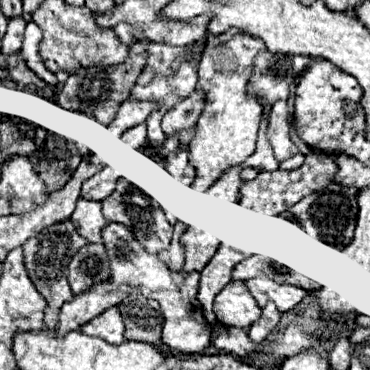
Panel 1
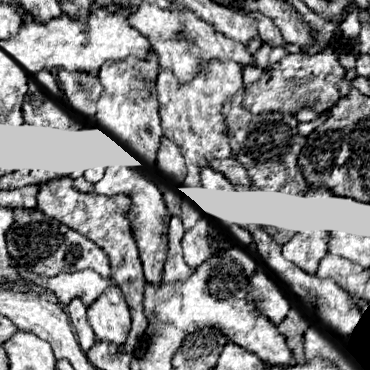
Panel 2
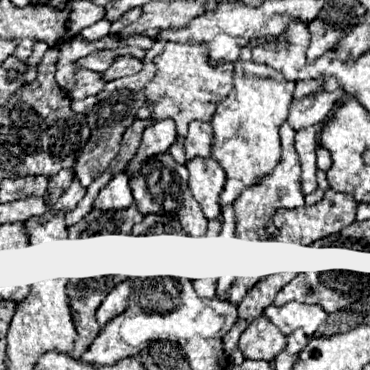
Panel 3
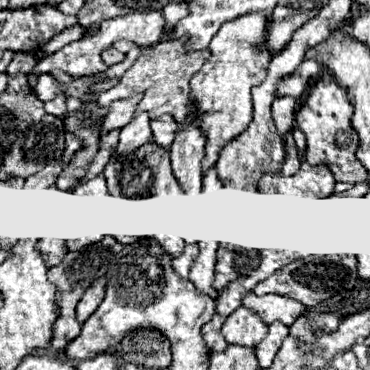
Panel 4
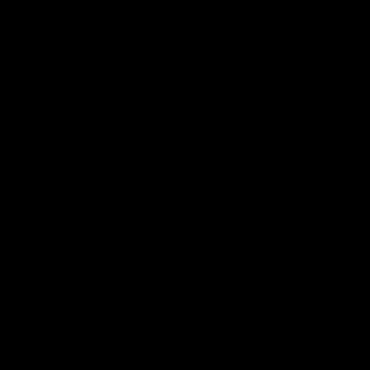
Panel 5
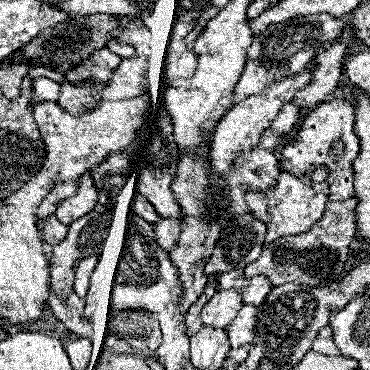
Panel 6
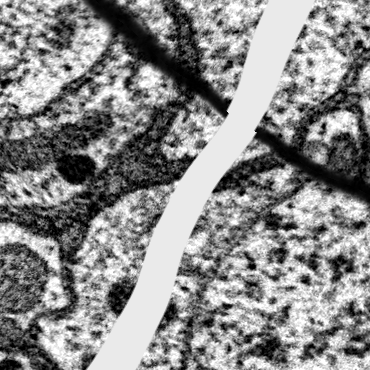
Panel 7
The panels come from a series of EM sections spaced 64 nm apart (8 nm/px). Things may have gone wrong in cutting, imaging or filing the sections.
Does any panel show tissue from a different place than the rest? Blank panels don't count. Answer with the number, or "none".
7

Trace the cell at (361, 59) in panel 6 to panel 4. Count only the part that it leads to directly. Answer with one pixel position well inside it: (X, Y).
(368, 27)

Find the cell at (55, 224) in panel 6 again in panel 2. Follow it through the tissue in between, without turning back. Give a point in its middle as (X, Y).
(310, 245)

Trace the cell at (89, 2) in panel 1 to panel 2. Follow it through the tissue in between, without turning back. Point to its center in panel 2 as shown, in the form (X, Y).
(267, 56)

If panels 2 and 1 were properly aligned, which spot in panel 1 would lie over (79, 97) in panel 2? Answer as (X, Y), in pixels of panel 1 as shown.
(283, 79)

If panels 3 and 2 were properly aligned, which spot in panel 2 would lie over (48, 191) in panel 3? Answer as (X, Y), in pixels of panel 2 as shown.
(320, 248)

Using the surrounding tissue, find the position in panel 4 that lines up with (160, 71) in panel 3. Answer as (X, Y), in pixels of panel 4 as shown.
(130, 79)

